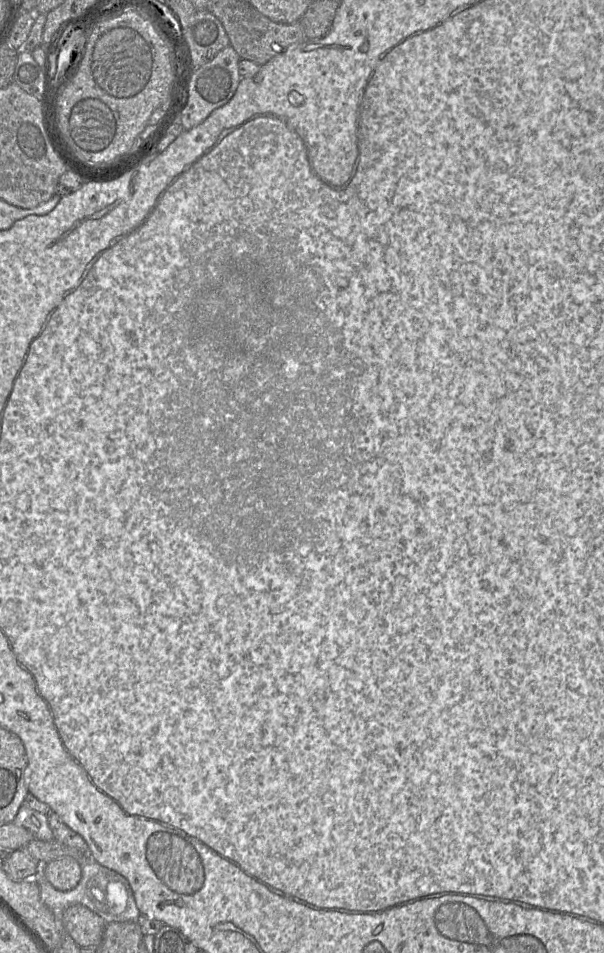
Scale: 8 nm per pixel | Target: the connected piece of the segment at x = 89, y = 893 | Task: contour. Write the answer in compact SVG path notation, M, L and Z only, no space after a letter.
M93 860L82 862L81 879L75 888L69 891L55 889L46 879L43 865L39 863L34 881L40 890L40 899L52 912L59 931L63 926L63 914L66 908L74 904L82 904L101 917L106 924L111 922L137 922L140 916L132 890L128 881L117 872L104 867Z

